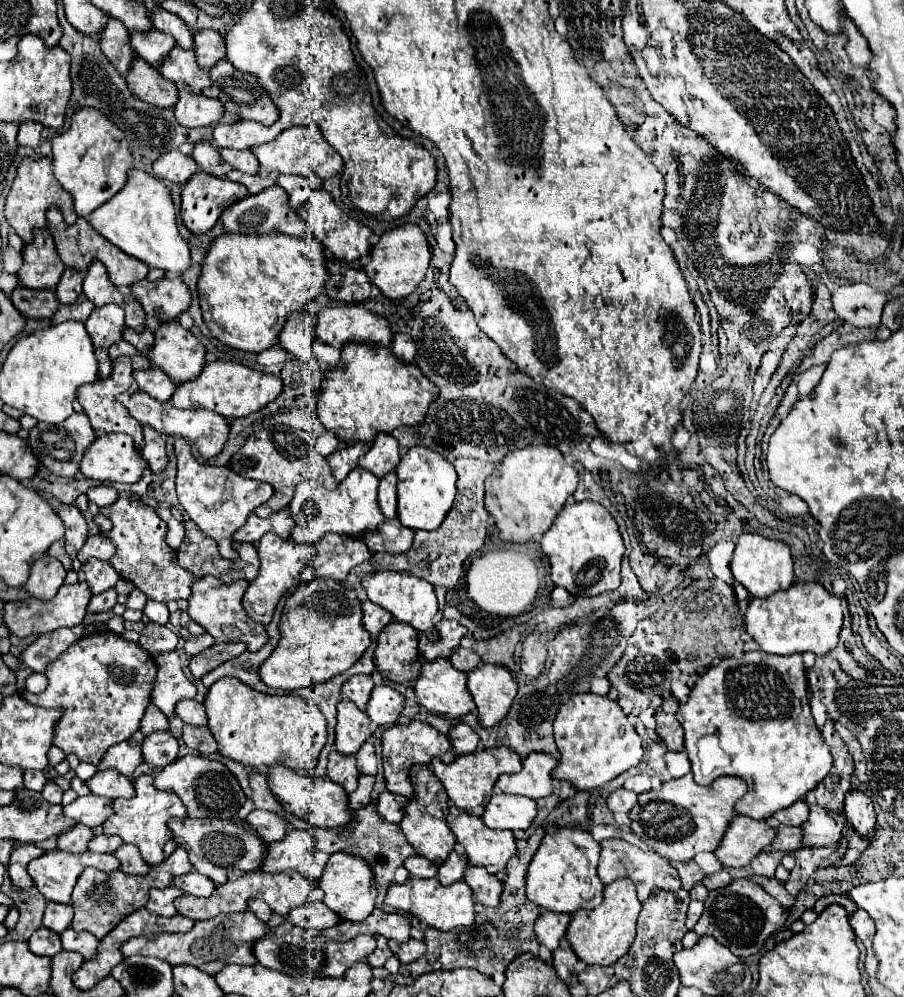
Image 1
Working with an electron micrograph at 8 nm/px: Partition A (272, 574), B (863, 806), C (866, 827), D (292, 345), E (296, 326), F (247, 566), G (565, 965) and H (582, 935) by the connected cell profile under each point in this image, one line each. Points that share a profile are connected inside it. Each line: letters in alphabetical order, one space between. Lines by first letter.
A
B C
D E
F
G
H

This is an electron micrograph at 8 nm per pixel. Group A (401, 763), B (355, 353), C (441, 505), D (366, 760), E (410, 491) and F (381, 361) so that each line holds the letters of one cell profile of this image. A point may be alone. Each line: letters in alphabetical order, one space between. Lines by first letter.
A
B F
C E
D

